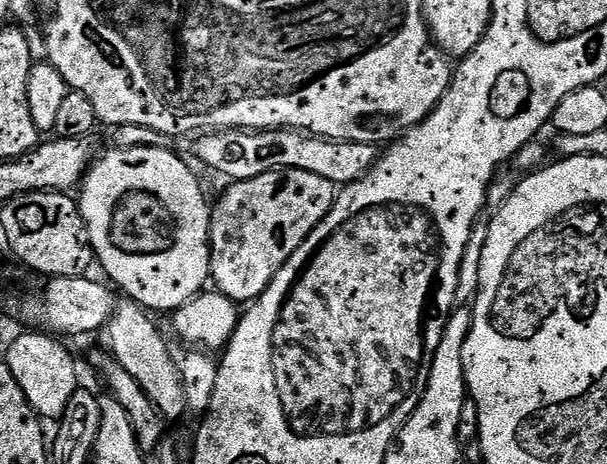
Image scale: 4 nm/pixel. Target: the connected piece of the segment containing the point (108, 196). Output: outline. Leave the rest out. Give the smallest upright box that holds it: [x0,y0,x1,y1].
[79,145,211,311]

